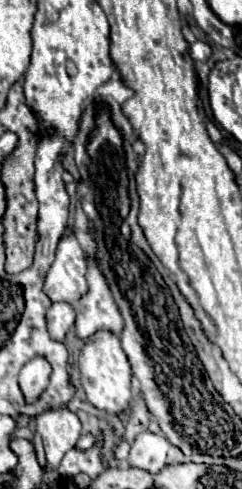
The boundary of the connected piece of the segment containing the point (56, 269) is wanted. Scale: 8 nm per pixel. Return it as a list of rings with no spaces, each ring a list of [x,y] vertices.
[[[62,236],[56,246],[56,258],[50,266],[44,292],[52,302],[76,302],[86,294],[86,256],[76,236]]]

